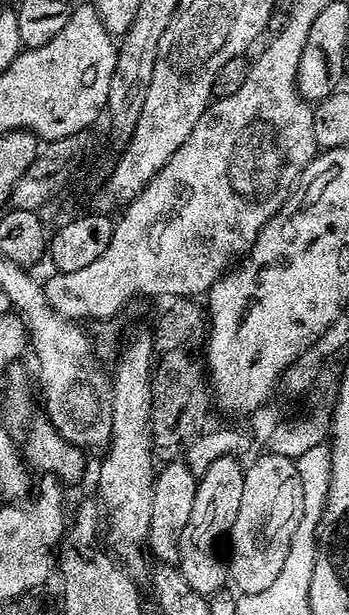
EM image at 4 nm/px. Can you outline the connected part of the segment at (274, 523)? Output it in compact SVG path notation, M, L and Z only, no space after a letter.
M265 451L265 456L260 456L244 470L242 482L242 503L238 505L238 518L234 518L234 526L230 533L232 540L232 557L227 557L226 567L231 583L237 593L258 594L258 590L266 590L266 586L274 583L278 578L286 554L290 550L290 538L294 538L294 530L300 521L300 512L304 509L302 502L302 478L298 478L295 459L283 457L271 451Z

